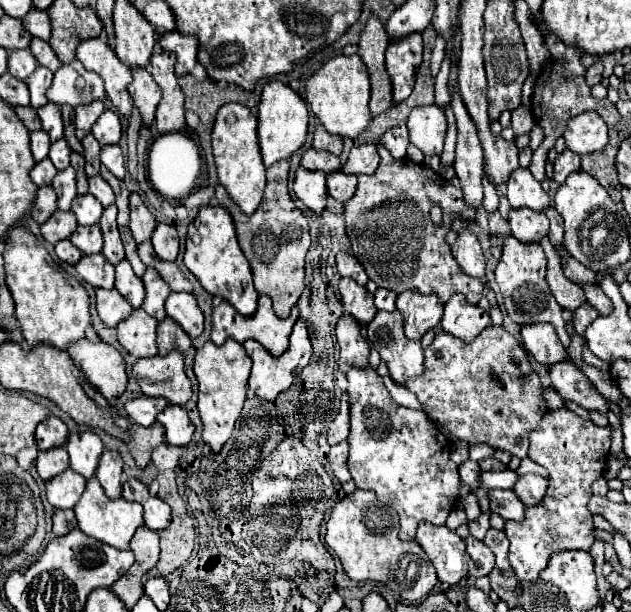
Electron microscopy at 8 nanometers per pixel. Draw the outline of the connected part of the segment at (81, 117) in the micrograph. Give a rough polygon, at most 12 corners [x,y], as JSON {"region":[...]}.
{"region":[[102,102],[76,108],[76,136],[82,140],[98,116]]}

